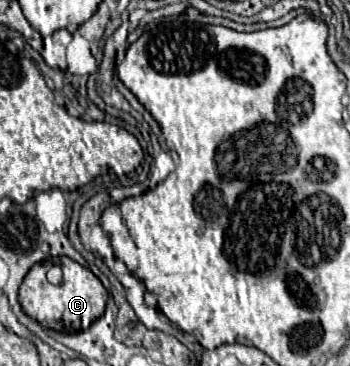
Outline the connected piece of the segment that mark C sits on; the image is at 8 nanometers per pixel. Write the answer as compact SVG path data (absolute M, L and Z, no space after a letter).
M62 257L62 271L64 271L64 281L62 285L52 285L46 279L46 271L50 267L50 261L44 265L34 265L28 275L24 277L20 285L20 305L22 309L36 321L40 321L48 329L56 331L80 331L87 329L105 311L108 291L100 283L100 279L88 269L82 267L80 263Z

